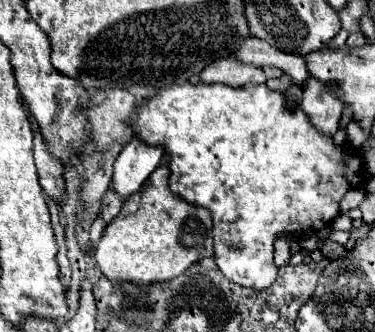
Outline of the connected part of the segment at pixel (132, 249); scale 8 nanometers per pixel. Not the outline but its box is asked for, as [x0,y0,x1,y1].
[95,164,213,286]

